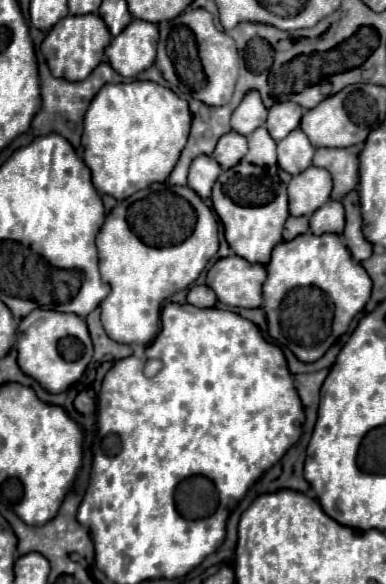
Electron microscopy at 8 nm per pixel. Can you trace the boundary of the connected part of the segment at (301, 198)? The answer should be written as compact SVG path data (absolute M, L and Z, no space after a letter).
M309 166L303 174L297 174L289 182L289 214L311 216L331 196L331 174Z

